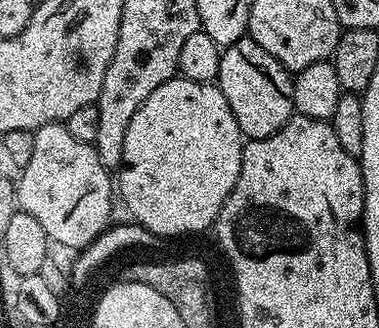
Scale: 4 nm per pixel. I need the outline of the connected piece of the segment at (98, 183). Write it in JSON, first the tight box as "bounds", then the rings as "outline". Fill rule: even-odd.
{"bounds":[16,122,114,249],"outline":[[[63,122],[47,123],[34,132],[34,153],[30,165],[19,172],[16,202],[19,210],[30,213],[53,244],[83,249],[108,230],[112,219],[114,179],[102,165],[95,146],[78,141]]]}

